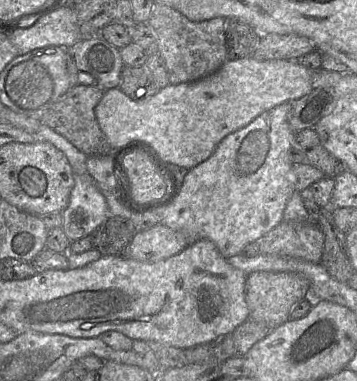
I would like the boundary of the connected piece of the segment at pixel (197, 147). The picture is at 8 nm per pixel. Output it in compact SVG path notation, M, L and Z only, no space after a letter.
M253 57L229 59L206 77L194 82L168 84L144 101L131 99L119 87L106 90L95 107L95 116L111 146L107 153L117 153L131 141L145 140L164 160L191 169L205 161L226 135L245 127L265 111L310 93L313 90L312 72L295 60L259 61Z

